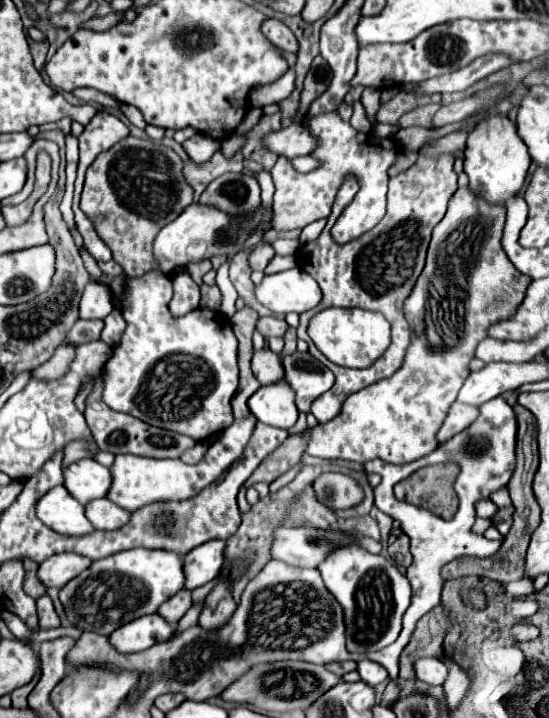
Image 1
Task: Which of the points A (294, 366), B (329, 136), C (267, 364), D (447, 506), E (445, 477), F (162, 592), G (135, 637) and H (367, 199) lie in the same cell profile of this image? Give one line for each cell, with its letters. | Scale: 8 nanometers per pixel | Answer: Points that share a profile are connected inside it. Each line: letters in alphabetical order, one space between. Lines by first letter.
A
B H
C
D E
F
G

